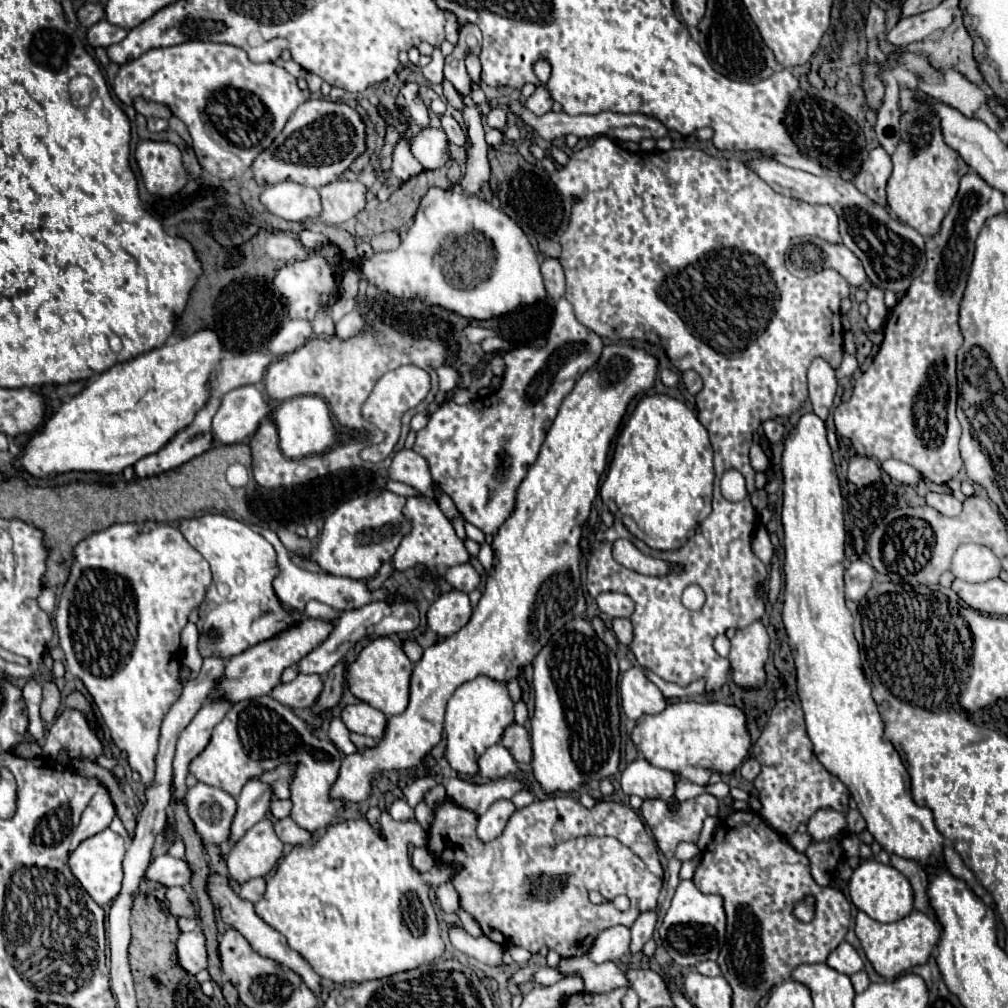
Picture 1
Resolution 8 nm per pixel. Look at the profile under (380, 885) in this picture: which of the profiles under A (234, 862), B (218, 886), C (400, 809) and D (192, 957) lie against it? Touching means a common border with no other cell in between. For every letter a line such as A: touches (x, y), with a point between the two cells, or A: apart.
A: touches (277, 863)
B: touches (287, 943)
C: touches (398, 820)
D: apart

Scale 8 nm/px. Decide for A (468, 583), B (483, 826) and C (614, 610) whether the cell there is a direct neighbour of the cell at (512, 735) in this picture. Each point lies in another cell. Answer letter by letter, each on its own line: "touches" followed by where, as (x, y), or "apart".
A: apart
B: apart
C: apart

